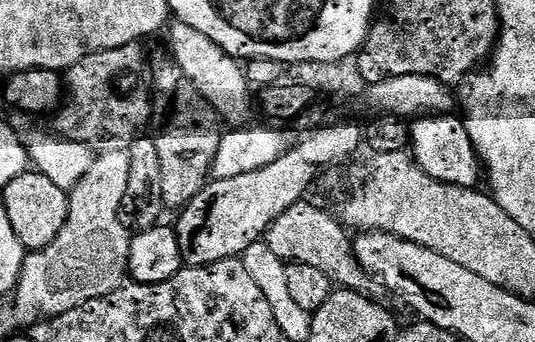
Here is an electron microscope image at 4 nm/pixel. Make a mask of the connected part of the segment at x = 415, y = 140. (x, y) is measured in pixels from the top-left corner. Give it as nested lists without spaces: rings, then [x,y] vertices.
[[[458,115],[425,116],[416,119],[409,128],[409,148],[415,160],[429,174],[442,184],[462,188],[479,188],[481,184],[481,161],[473,142],[469,138],[467,125]]]

